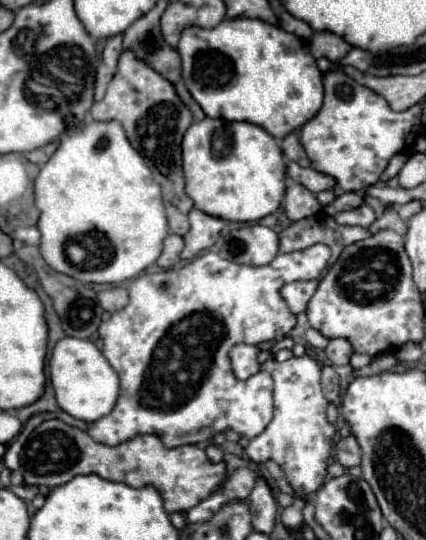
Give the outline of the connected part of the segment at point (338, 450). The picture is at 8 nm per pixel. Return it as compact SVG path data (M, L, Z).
M348 435L340 439L334 447L334 461L338 461L344 467L354 467L360 465L360 447L356 443L354 435Z

